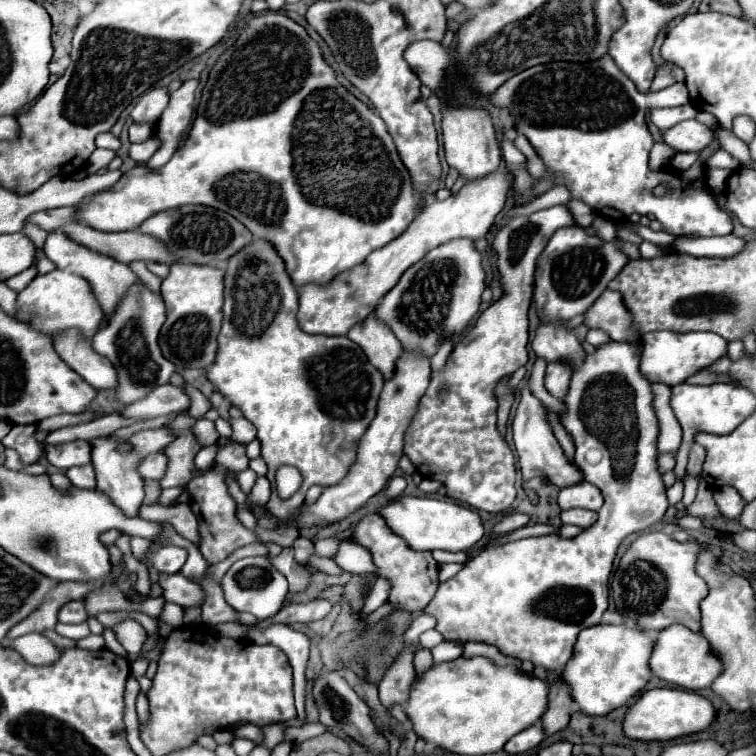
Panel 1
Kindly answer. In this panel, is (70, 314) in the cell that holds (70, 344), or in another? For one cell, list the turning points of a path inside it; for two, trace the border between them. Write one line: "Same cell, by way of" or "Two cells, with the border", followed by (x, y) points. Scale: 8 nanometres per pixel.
Two cells, with the border (54, 342), (56, 342), (58, 338), (60, 338), (62, 334), (68, 330), (77, 330), (80, 333), (80, 338), (83, 338), (85, 341), (91, 341)

